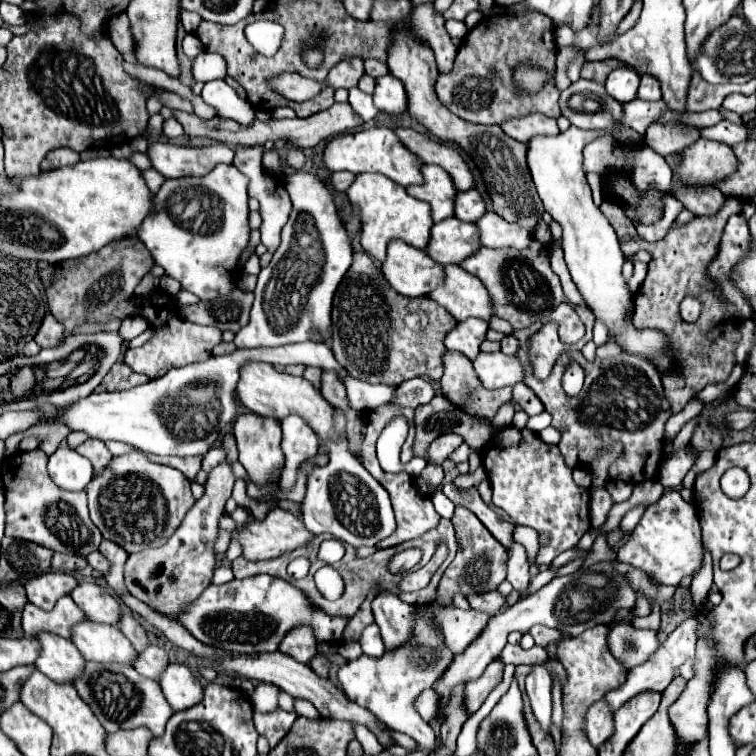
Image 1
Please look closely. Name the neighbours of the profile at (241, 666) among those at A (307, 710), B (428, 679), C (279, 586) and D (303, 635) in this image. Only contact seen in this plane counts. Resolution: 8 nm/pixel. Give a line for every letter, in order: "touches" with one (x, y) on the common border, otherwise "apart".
A: touches (311, 704)
B: touches (364, 707)
C: touches (253, 653)
D: touches (291, 657)

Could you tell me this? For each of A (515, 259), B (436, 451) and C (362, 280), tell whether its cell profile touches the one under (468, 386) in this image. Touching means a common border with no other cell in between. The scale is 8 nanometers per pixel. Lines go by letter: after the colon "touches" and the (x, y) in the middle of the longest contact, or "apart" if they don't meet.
A: apart
B: apart
C: touches (443, 365)

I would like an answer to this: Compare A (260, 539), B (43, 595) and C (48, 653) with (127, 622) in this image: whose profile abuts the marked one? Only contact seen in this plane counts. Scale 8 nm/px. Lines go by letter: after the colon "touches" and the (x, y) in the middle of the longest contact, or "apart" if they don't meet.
A: apart
B: apart
C: apart

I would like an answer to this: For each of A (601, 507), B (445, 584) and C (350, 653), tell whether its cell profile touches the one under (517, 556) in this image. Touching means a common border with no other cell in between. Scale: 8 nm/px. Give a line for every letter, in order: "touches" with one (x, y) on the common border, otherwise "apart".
A: apart
B: touches (506, 564)
C: apart

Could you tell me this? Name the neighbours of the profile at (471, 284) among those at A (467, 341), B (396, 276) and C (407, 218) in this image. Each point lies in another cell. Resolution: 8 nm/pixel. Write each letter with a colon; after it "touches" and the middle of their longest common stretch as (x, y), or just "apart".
A: touches (474, 317)
B: touches (440, 284)
C: apart

